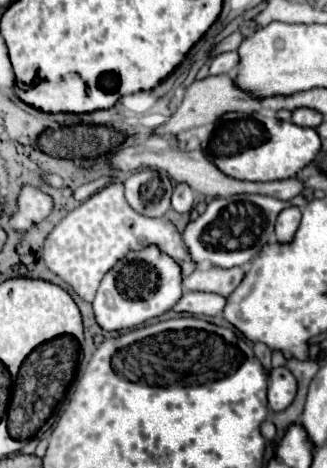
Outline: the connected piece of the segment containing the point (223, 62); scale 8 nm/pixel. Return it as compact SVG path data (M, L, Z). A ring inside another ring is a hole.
M236 51L222 53L222 55L218 55L218 57L212 59L212 63L210 63L210 75L230 73L236 65L238 65L238 53Z

